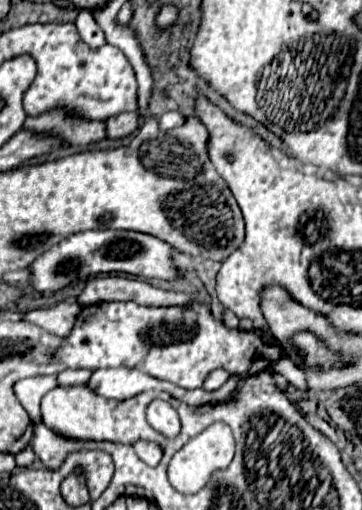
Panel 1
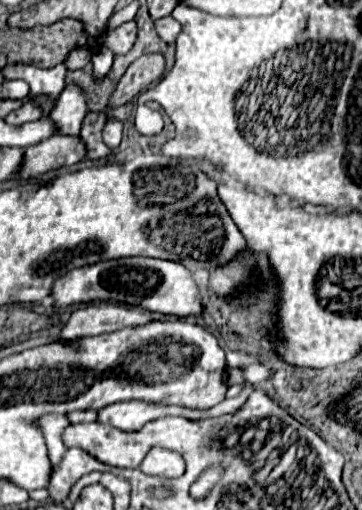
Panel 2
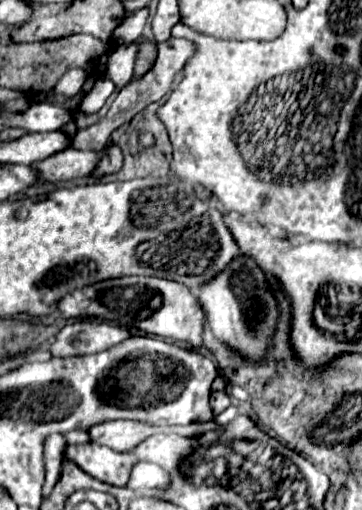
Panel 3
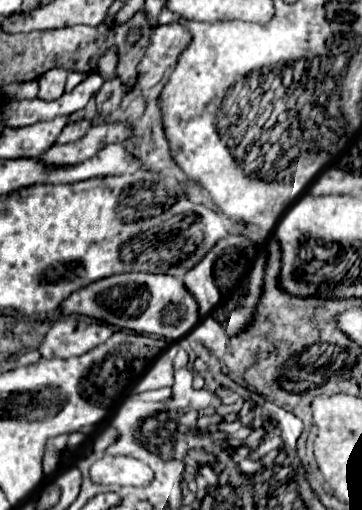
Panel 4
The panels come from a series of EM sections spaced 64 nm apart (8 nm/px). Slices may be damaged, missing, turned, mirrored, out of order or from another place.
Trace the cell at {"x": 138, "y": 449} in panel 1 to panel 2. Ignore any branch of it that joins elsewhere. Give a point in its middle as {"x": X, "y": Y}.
{"x": 175, "y": 469}

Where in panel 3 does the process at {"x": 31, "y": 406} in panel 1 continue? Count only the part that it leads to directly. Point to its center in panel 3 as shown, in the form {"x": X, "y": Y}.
{"x": 53, "y": 459}

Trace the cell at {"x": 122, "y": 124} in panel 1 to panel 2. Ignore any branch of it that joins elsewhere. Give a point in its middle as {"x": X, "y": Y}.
{"x": 91, "y": 133}

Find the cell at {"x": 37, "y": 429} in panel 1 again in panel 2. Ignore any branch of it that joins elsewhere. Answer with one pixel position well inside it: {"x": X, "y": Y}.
{"x": 74, "y": 464}

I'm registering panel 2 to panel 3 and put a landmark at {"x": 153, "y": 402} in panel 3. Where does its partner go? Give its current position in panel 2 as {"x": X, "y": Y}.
{"x": 161, "y": 382}

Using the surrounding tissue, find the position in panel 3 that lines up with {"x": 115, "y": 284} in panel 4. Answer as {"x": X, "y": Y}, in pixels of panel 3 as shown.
{"x": 127, "y": 285}

